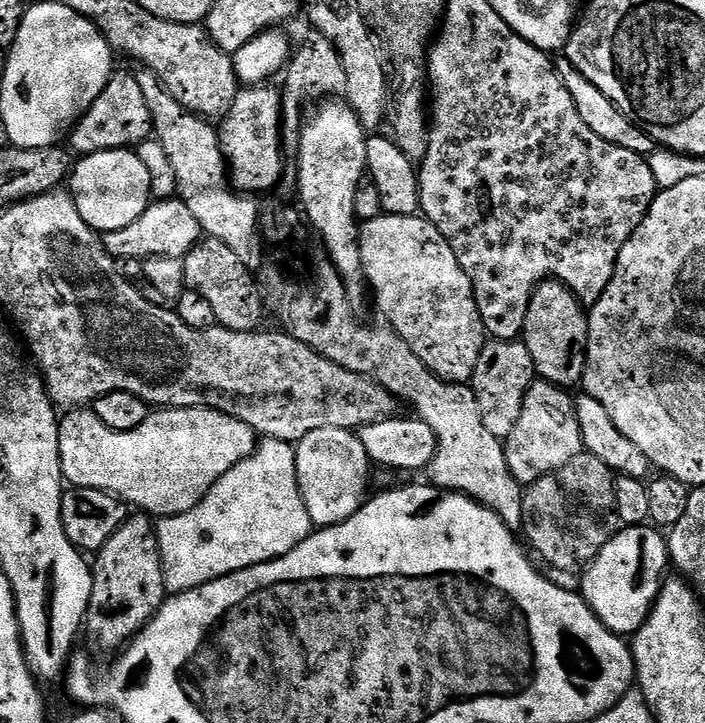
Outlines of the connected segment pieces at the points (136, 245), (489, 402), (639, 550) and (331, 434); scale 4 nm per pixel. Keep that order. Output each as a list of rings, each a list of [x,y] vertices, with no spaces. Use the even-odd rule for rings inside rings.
[[[178,198],[171,200],[156,200],[149,203],[148,209],[130,226],[122,230],[103,233],[104,249],[117,261],[126,258],[135,260],[149,260],[151,256],[169,256],[170,258],[183,258],[195,244],[199,244],[202,233],[198,226],[198,218],[190,214],[190,210]]]
[[[489,339],[485,343],[470,386],[476,395],[482,422],[486,425],[486,430],[494,434],[494,438],[507,440],[510,430],[514,430],[518,417],[522,415],[526,394],[537,378],[534,358],[530,358],[530,350],[526,350],[523,339]]]
[[[624,526],[617,531],[606,546],[583,569],[584,601],[611,632],[625,638],[631,637],[643,626],[652,603],[658,598],[670,568],[668,541],[665,533],[655,532],[652,526]]]
[[[327,427],[311,431],[296,446],[299,490],[313,525],[328,527],[348,520],[364,503],[372,463],[359,435],[351,429]]]

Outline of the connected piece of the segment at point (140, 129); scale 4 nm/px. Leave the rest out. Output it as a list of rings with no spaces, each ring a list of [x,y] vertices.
[[[113,71],[112,77],[106,82],[106,86],[102,90],[102,94],[98,94],[98,98],[88,107],[87,112],[76,121],[70,132],[70,140],[72,136],[73,153],[79,154],[81,157],[89,156],[95,152],[109,152],[110,150],[118,150],[119,148],[135,149],[144,140],[149,139],[153,135],[152,131],[152,115],[150,114],[150,106],[146,102],[146,98],[142,95],[142,90],[138,87],[135,75],[130,71],[120,72]]]

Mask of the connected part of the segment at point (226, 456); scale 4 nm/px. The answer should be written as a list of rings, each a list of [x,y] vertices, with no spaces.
[[[81,406],[65,411],[60,421],[60,468],[64,479],[73,488],[93,488],[109,492],[125,504],[156,518],[177,516],[194,510],[204,495],[238,462],[252,456],[258,443],[258,433],[246,422],[230,414],[222,414],[213,408],[165,408],[153,411],[138,426],[129,432],[110,430],[96,417],[95,411]]]

